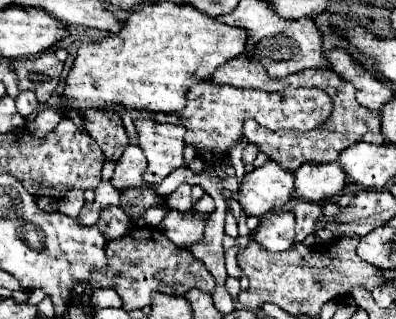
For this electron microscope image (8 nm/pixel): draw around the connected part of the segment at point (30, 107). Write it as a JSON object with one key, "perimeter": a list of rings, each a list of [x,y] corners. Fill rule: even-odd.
{"perimeter":[[[22,91],[18,97],[16,97],[16,109],[18,109],[18,113],[22,115],[22,117],[30,117],[32,113],[36,113],[38,111],[38,101],[34,99],[34,93],[30,93],[30,91]]]}

